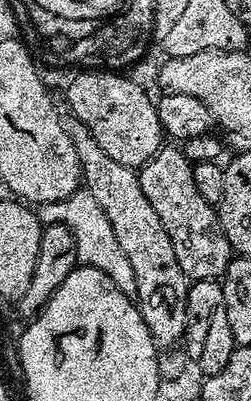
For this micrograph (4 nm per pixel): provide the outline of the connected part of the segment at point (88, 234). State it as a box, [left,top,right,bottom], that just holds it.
[35,188,135,295]

